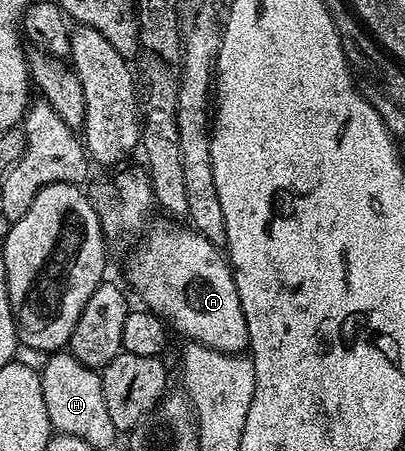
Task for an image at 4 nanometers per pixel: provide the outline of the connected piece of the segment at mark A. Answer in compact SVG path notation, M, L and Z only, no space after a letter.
M179 223L156 224L143 233L139 241L140 249L128 268L128 280L147 311L153 312L161 320L172 324L189 341L196 341L216 351L226 353L243 353L248 346L246 318L242 314L242 302L238 298L238 286L232 277L232 266L225 253L214 245L203 234L191 227L179 228Z

